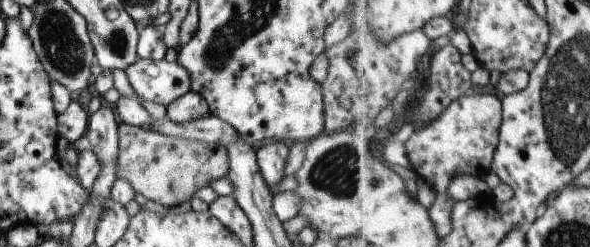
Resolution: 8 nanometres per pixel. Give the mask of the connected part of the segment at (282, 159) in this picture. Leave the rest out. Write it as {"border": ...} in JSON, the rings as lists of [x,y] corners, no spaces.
{"border":[[[266,141],[257,151],[256,158],[267,187],[273,191],[285,177],[285,165],[290,145],[278,141]]]}

